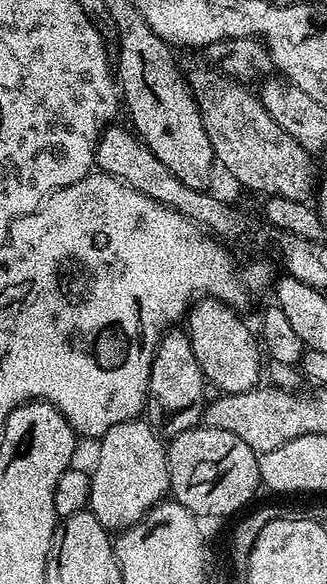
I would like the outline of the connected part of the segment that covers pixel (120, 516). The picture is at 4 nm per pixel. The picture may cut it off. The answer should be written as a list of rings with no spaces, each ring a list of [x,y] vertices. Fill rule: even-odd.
[[[145,419],[115,423],[99,438],[99,445],[101,454],[91,468],[87,507],[105,529],[124,531],[166,500],[170,492],[167,445],[162,434]]]

